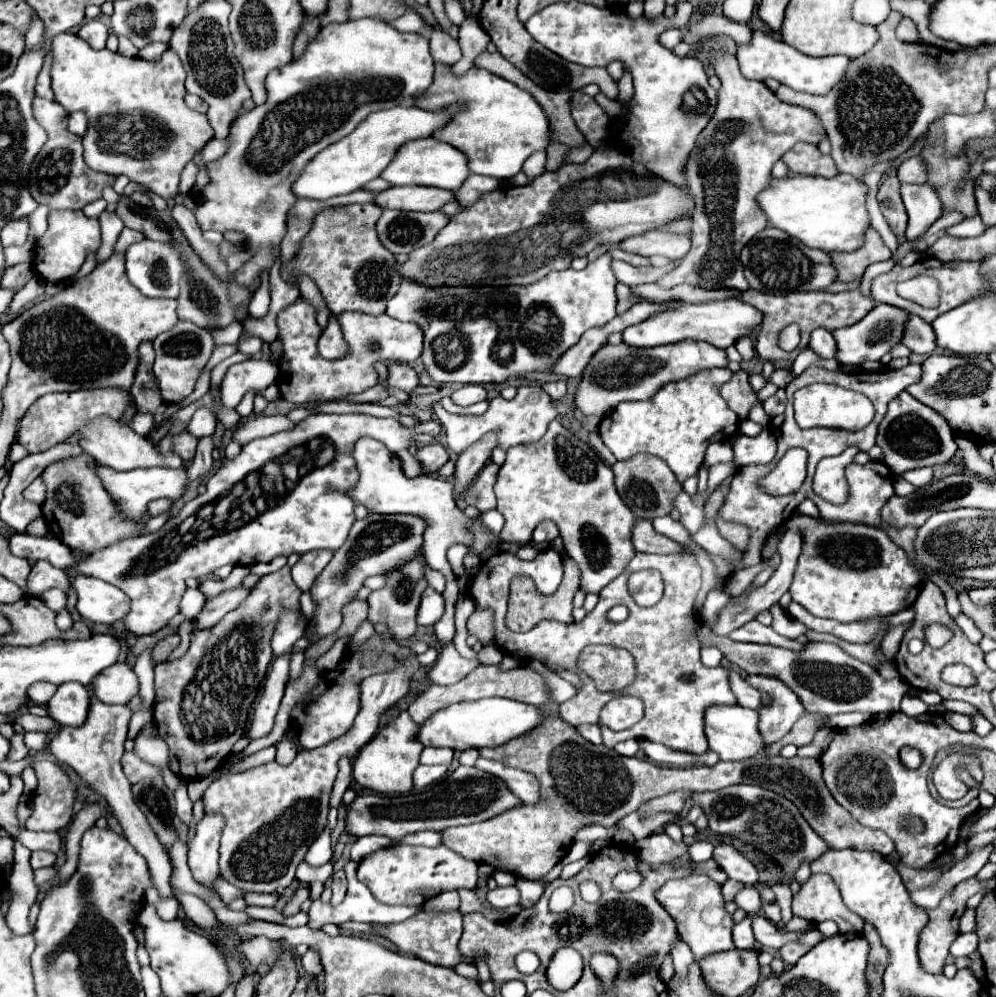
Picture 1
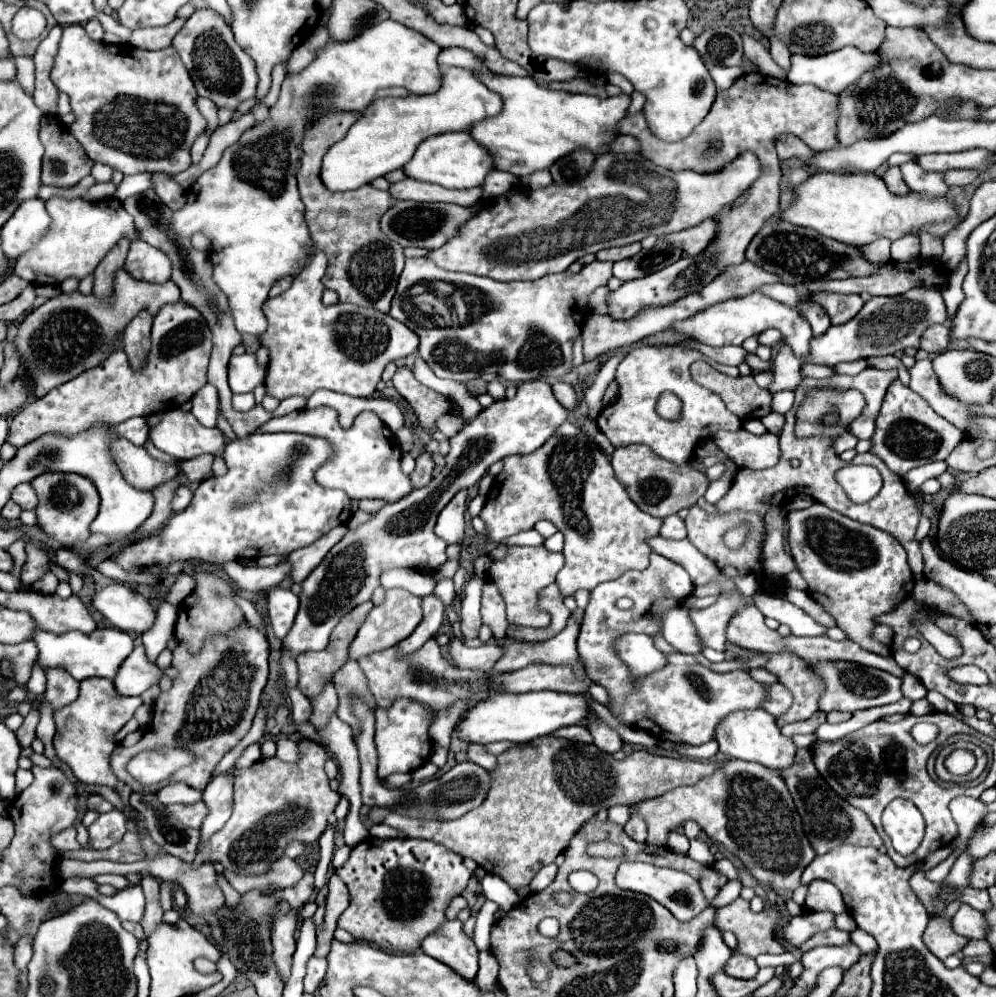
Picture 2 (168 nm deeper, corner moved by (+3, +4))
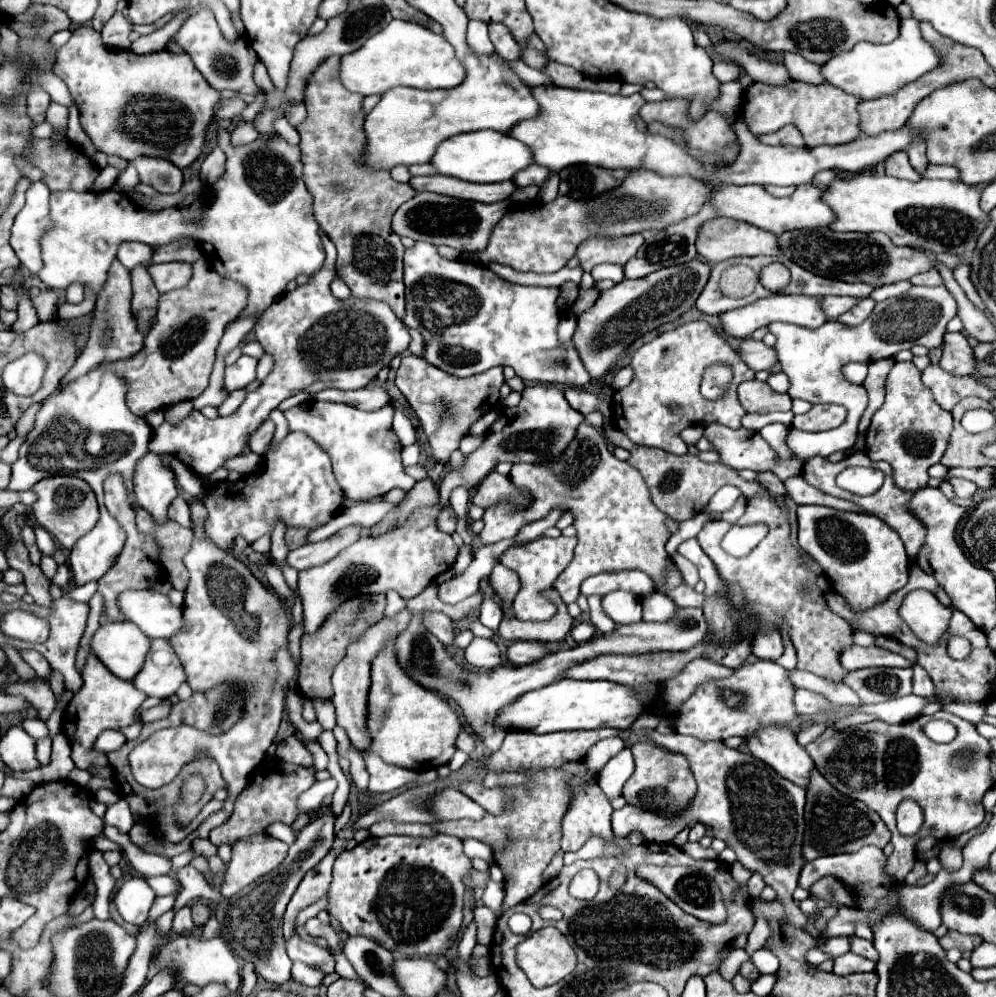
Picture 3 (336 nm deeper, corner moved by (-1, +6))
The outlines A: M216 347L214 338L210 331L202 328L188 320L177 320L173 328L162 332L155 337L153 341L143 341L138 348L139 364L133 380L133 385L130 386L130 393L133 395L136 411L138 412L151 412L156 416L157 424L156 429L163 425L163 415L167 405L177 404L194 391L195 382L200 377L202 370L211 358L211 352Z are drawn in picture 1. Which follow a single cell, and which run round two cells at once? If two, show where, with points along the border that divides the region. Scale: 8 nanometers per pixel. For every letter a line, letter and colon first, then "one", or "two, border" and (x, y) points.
A: two, border (153, 341), (152, 345), (155, 356), (151, 369), (156, 379), (160, 397), (167, 404)

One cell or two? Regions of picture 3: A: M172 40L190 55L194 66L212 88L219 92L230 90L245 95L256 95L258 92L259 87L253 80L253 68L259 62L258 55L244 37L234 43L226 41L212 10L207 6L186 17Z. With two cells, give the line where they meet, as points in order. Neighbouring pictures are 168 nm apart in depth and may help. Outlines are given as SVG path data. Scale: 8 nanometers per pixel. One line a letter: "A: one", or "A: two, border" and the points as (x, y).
A: one

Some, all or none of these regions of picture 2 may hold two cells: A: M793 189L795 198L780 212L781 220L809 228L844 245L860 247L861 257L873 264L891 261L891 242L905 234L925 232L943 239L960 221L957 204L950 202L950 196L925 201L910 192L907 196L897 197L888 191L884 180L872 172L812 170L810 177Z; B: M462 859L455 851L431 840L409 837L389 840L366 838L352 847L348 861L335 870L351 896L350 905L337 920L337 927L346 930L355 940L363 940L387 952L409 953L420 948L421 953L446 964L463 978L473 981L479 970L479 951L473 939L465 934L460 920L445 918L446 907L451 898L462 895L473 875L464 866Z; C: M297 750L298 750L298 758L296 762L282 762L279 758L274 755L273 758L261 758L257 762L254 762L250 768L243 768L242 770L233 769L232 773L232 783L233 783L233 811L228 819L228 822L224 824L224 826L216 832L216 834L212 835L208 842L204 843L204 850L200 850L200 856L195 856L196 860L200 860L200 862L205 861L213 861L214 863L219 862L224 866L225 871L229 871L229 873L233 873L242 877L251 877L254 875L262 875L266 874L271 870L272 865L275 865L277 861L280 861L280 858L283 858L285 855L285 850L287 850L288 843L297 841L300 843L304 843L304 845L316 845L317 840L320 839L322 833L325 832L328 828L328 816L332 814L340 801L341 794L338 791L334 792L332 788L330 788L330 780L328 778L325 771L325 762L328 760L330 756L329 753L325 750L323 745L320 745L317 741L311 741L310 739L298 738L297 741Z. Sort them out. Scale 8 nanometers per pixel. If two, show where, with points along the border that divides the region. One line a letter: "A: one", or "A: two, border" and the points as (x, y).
A: two, border (891, 241), (887, 237), (882, 236), (860, 247)
B: two, border (446, 920), (428, 933), (419, 943), (419, 947)
C: one

